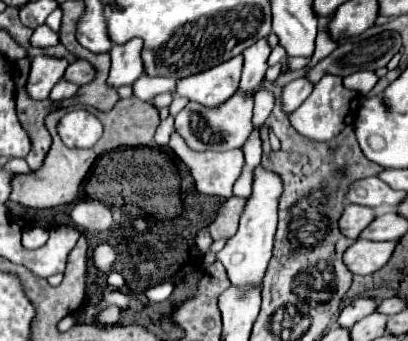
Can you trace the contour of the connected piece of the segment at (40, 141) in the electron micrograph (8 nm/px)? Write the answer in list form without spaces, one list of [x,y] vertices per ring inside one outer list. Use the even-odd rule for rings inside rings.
[[[18,89],[16,93],[16,111],[20,117],[20,123],[24,123],[24,129],[28,129],[28,135],[32,137],[32,153],[28,153],[26,163],[32,171],[40,169],[46,153],[52,145],[52,141],[48,141],[48,129],[44,125],[44,117],[46,117],[53,106],[49,99],[36,101],[30,99],[26,89]]]

